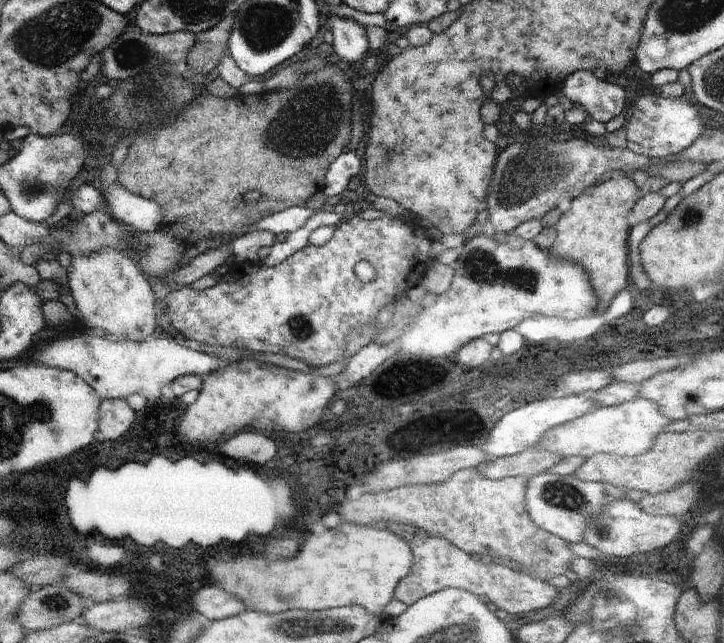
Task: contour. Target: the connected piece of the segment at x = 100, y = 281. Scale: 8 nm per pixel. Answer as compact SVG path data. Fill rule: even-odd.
M108 249L84 258L74 256L69 271L67 275L78 310L78 321L90 328L90 332L102 329L112 337L132 342L155 336L158 327L154 311L156 298L149 284L150 279L144 275L137 260Z

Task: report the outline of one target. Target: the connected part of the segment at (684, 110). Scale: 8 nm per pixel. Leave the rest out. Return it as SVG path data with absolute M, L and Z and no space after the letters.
M642 94L625 123L627 149L648 158L668 160L683 153L704 132L704 124L694 104L684 97L668 98L658 94Z

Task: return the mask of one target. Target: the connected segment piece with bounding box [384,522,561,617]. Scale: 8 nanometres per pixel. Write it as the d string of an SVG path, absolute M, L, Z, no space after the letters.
M386 522L384 527L392 530L394 534L400 534L400 538L404 538L404 542L411 544L415 554L415 566L412 572L403 579L404 582L400 582L396 586L394 593L396 600L408 606L415 605L422 598L449 587L460 588L460 590L479 595L487 604L492 602L513 617L526 614L530 610L532 612L542 610L542 608L554 605L559 600L561 590L552 584L528 573L512 572L510 567L506 568L506 566L494 562L486 564L486 562L476 560L466 552L462 552L460 548L456 548L454 544L450 544L446 538L430 536L424 530L414 532L414 526L408 526L408 524L402 526L402 524Z

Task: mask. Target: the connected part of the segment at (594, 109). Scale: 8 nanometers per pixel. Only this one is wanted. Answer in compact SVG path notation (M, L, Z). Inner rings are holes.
M580 71L567 78L562 92L588 113L591 120L607 123L619 116L626 106L625 90L609 78L601 80L593 72Z

